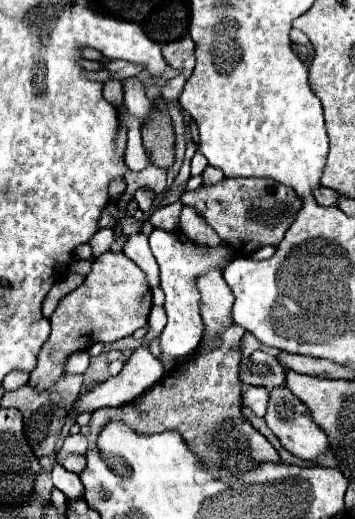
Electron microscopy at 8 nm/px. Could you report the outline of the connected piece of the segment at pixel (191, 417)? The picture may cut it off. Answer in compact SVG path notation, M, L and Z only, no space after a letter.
M233 323L221 335L221 345L217 349L199 349L195 359L191 357L189 361L177 365L171 373L157 381L145 395L117 409L95 411L91 417L87 437L89 447L95 445L95 439L107 421L119 419L139 433L159 433L167 429L179 431L187 445L201 457L201 461L211 467L223 465L233 471L241 471L265 461L279 463L279 455L273 449L273 445L259 431L255 431L241 413L241 353L233 351L233 345L239 343L243 333L245 329Z

